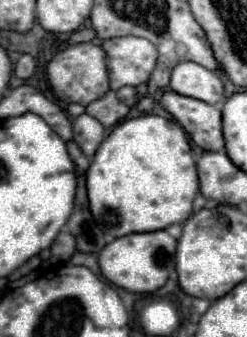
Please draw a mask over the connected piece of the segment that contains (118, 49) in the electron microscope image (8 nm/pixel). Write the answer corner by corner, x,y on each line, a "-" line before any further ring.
135,35
113,37
113,39
105,39
101,47
105,51
109,85
113,91
125,85
135,85
139,81
135,79
139,75
129,73
129,67
141,67
143,63
157,61
155,45
143,37
135,37

